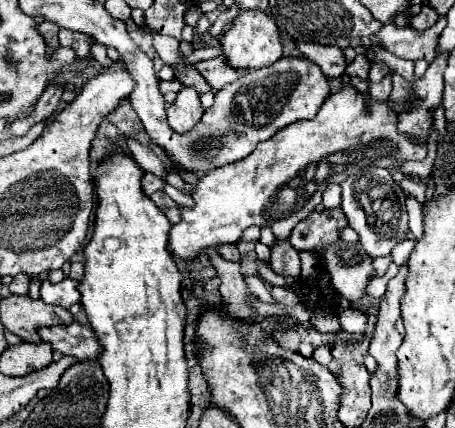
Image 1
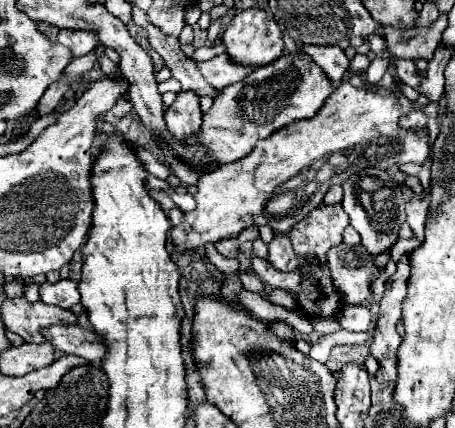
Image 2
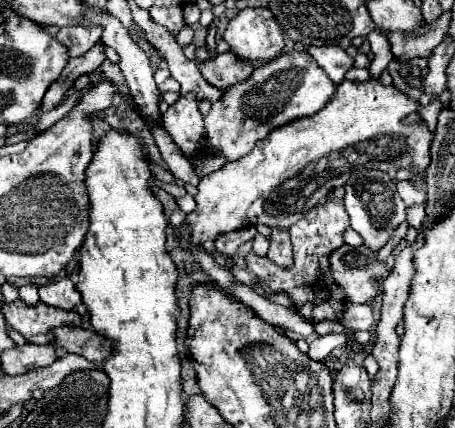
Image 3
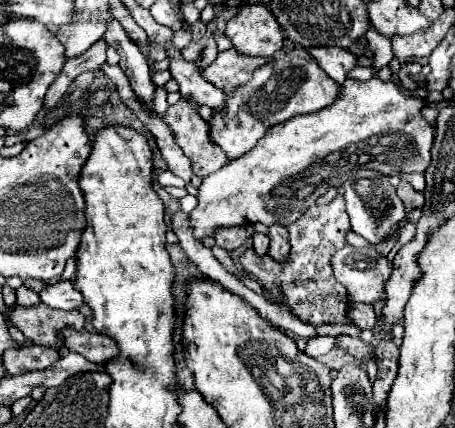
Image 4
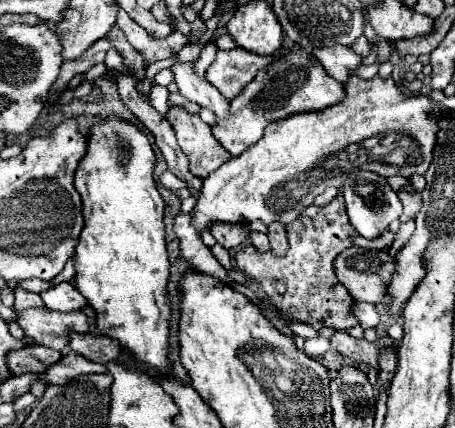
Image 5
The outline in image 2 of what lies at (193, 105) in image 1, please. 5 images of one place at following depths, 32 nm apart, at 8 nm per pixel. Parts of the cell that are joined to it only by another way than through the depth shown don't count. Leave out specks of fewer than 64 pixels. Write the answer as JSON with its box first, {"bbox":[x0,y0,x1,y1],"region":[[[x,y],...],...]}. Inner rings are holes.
{"bbox":[166,90,202,138],"region":[[[182,90],[176,96],[174,104],[166,110],[166,124],[176,138],[186,138],[190,134],[196,134],[202,124],[200,98],[194,92]]]}

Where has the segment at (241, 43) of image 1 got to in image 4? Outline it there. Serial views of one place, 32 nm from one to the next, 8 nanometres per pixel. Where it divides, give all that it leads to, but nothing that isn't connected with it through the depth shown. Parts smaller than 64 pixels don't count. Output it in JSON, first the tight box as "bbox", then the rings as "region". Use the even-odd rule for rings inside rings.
{"bbox":[224,4,284,58],"region":[[[264,4],[242,6],[238,14],[228,20],[224,36],[240,54],[246,56],[272,58],[284,46],[282,28]]]}

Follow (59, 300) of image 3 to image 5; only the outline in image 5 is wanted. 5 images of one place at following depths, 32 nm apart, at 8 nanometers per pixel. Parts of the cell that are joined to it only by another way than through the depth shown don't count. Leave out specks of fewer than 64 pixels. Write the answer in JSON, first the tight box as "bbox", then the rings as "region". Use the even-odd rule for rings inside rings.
{"bbox":[40,282,86,312],"region":[[[60,282],[48,288],[46,292],[42,292],[40,296],[46,308],[60,310],[60,312],[72,312],[72,310],[80,310],[82,306],[86,306],[86,298],[74,288],[72,282]]]}

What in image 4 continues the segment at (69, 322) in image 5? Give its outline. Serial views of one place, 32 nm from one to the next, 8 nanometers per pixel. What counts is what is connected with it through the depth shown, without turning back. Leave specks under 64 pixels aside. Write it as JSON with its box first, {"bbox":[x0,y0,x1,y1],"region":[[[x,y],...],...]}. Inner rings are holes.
{"bbox":[6,304,84,348],"region":[[[14,304],[6,316],[8,324],[16,326],[28,342],[32,344],[42,344],[42,346],[52,346],[60,348],[62,340],[58,332],[62,328],[76,328],[84,330],[84,316],[78,310],[54,310],[48,308],[46,304],[22,308]]]}

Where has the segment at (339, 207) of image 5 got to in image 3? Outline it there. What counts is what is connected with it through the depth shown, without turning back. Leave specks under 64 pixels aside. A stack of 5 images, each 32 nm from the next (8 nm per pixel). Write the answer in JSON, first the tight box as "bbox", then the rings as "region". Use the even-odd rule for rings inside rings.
{"bbox":[246,200,348,320],"region":[[[332,200],[328,204],[318,204],[316,208],[308,210],[302,220],[298,220],[294,226],[290,226],[290,238],[294,246],[294,266],[288,270],[280,270],[276,264],[272,264],[268,258],[260,258],[254,252],[248,254],[246,266],[248,270],[264,282],[272,292],[286,292],[292,298],[292,304],[296,312],[310,320],[340,320],[344,312],[344,290],[334,284],[330,274],[328,256],[332,250],[340,248],[344,244],[342,234],[348,228],[348,214],[344,212],[342,200]]]}

